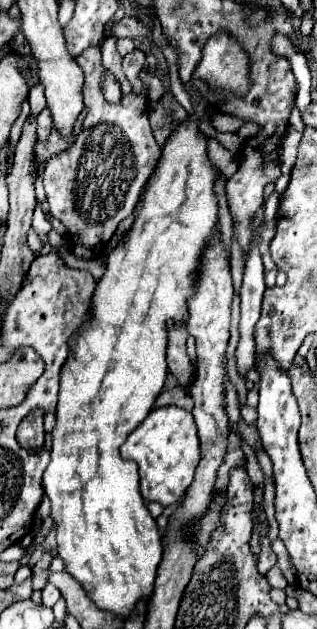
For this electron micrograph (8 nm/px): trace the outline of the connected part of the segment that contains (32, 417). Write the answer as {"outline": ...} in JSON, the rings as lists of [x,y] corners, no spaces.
{"outline":[[[35,410],[20,422],[18,442],[22,448],[40,450],[45,442],[44,416],[42,410]]]}

